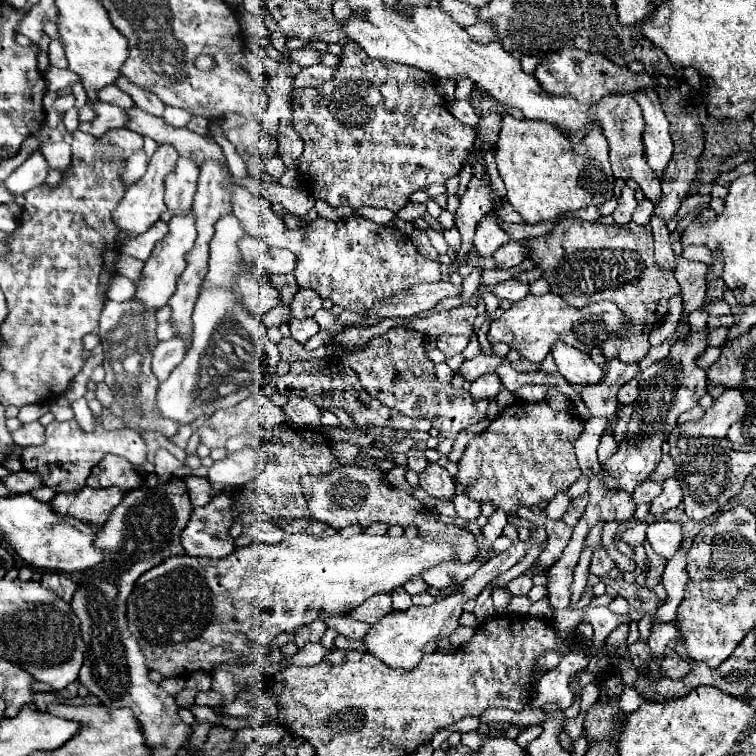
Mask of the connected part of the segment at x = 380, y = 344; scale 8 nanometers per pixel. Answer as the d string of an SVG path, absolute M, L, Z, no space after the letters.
M392 327L390 331L372 337L356 349L342 349L340 359L348 363L360 377L362 387L382 405L400 411L402 415L428 419L438 429L440 437L456 439L460 431L486 417L488 401L474 401L465 389L442 385L434 373L434 363L428 359L424 335L416 329Z

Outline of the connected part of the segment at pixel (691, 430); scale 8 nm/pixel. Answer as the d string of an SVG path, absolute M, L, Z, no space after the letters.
M726 389L700 421L680 425L680 437L726 437L732 423L746 415L746 399L736 389Z

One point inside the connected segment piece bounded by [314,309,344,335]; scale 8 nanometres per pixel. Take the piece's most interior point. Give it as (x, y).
(325, 319)

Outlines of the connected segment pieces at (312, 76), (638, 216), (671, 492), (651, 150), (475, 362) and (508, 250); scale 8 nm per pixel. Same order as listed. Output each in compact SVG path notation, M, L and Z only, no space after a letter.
M312 65L304 67L294 79L292 79L292 89L306 89L306 87L320 87L328 79L332 79L334 69L324 67L324 65Z
M644 199L644 201L638 203L638 207L636 207L632 219L634 219L638 225L648 225L652 211L654 211L654 205L652 205L648 199Z
M672 477L668 481L664 481L662 485L662 493L650 503L650 513L654 515L662 515L672 507L678 507L682 503L682 489L678 485L678 481Z
M640 91L640 95L634 95L638 105L642 107L642 115L646 121L644 129L644 147L646 147L646 159L648 167L656 173L658 179L662 179L670 159L672 159L672 139L668 133L668 119L660 107L656 91Z
M480 353L474 359L466 359L460 369L462 369L462 375L464 375L466 381L474 381L480 375L496 371L502 365L502 361L504 361L504 357L500 357L500 355L484 355L484 353Z
M510 241L494 253L494 261L500 267L514 267L514 265L520 265L524 259L528 259L526 241Z

